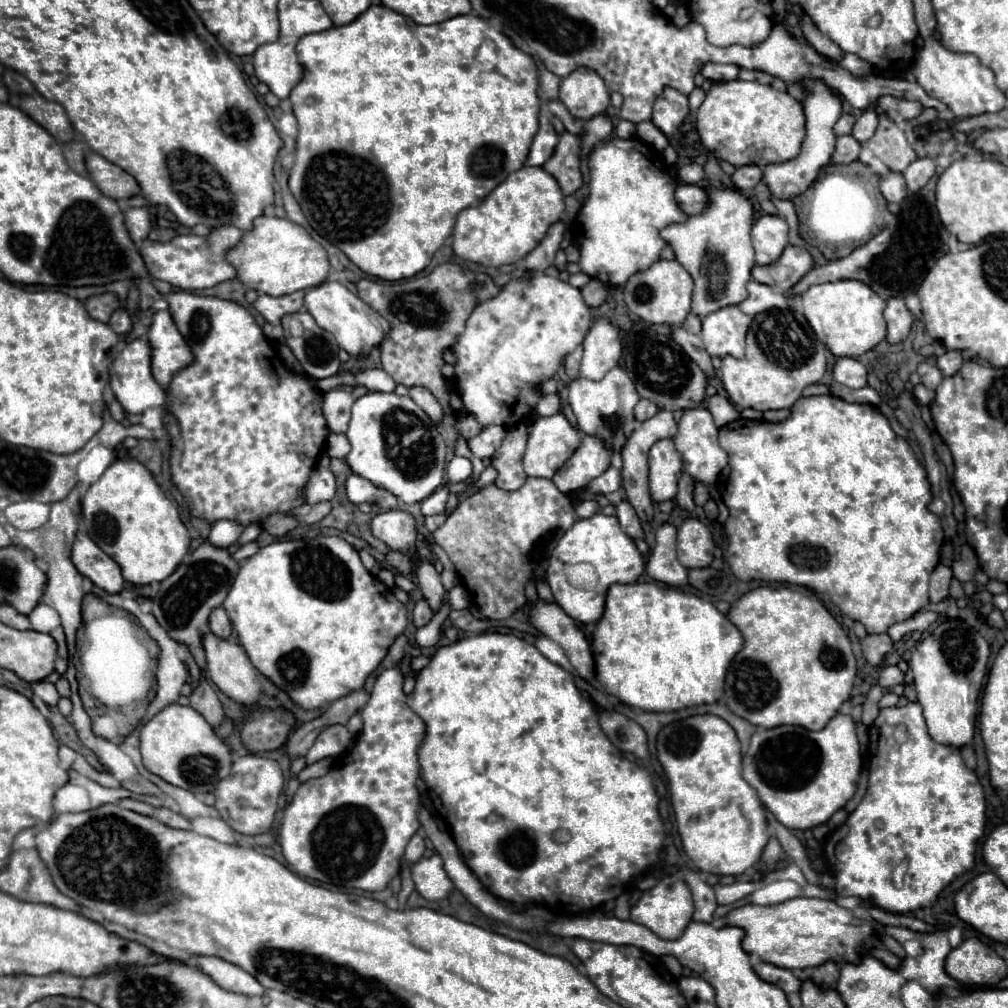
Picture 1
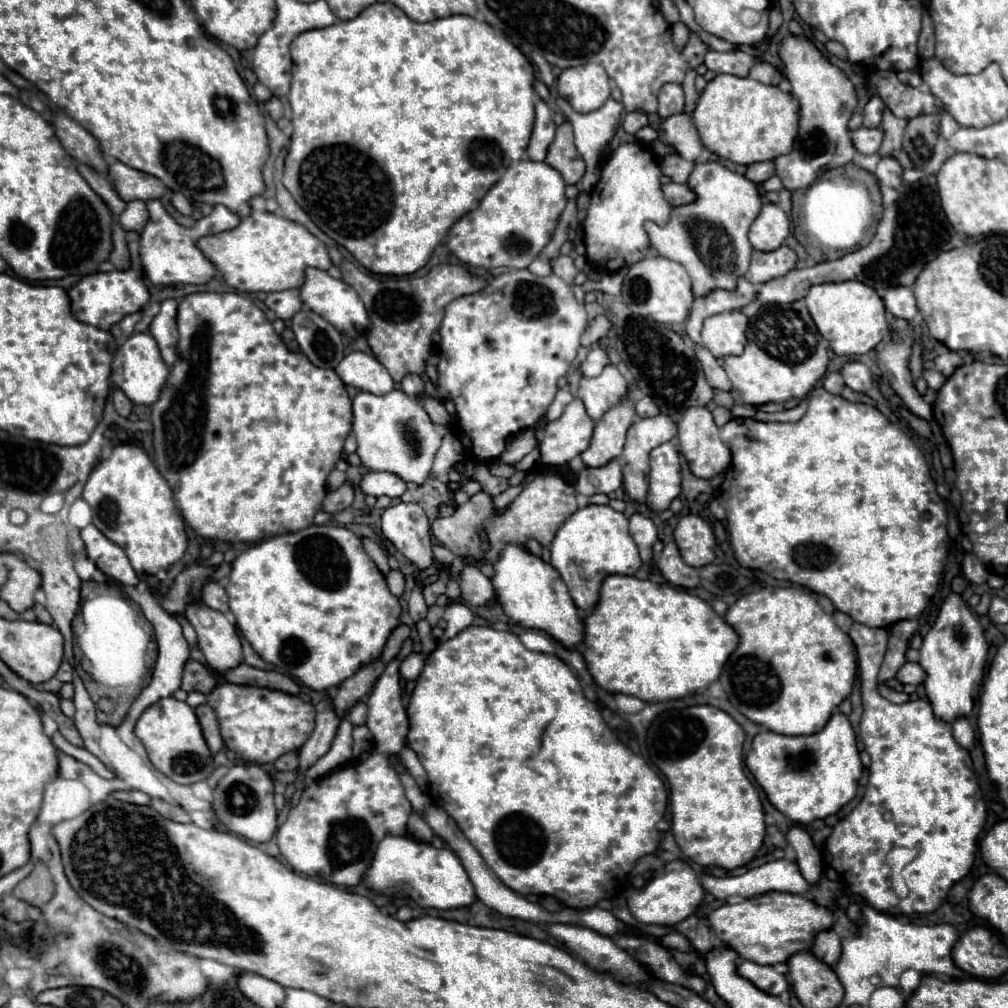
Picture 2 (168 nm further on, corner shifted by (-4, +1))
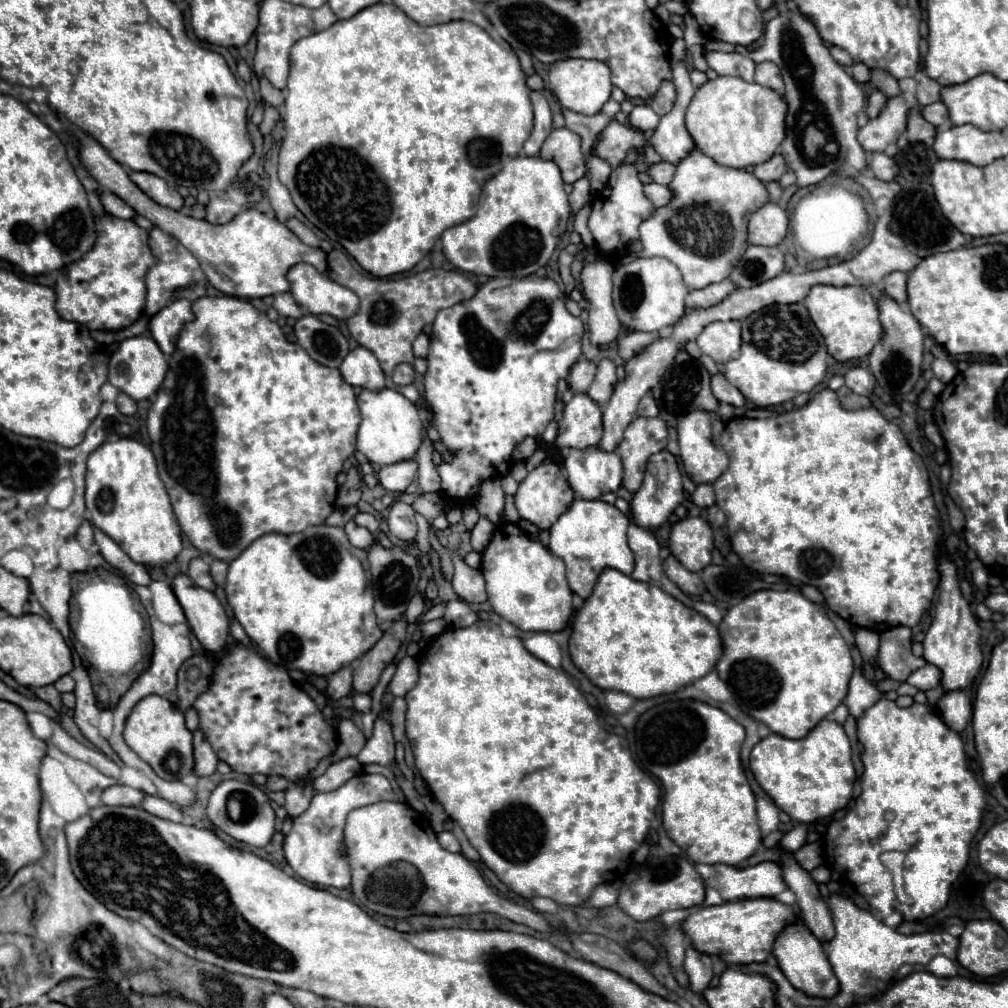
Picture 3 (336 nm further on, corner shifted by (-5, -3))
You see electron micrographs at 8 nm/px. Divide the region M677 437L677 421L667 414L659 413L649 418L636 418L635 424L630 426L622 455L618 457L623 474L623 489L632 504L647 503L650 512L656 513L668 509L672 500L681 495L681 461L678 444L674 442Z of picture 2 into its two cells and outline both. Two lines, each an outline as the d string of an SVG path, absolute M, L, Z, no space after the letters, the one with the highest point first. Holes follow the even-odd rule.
M659 413L657 416L649 418L636 418L635 424L630 426L627 433L626 443L622 455L618 457L621 463L623 474L623 489L628 500L632 498L632 504L647 503L648 497L648 476L649 476L649 456L656 446L664 442L674 441L677 437L677 421L667 414Z
M674 441L656 446L649 456L647 506L656 513L668 509L672 500L681 495L681 461Z

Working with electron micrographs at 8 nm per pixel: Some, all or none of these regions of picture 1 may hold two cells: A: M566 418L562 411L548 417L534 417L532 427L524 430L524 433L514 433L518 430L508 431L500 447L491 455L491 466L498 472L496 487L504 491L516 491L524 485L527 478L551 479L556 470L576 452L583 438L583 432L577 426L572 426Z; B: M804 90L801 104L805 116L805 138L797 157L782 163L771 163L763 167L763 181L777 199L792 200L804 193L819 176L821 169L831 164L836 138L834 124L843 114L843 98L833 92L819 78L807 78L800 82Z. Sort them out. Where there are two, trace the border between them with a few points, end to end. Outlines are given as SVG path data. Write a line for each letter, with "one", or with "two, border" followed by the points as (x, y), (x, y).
A: two, border (527, 430), (526, 446), (522, 457), (522, 468), (527, 477)
B: one

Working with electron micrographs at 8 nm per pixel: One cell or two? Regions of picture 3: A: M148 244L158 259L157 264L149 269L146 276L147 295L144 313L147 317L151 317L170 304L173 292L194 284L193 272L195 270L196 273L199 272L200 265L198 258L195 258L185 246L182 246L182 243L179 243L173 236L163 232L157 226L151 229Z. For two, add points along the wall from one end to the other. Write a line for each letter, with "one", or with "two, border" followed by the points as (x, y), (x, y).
A: one

